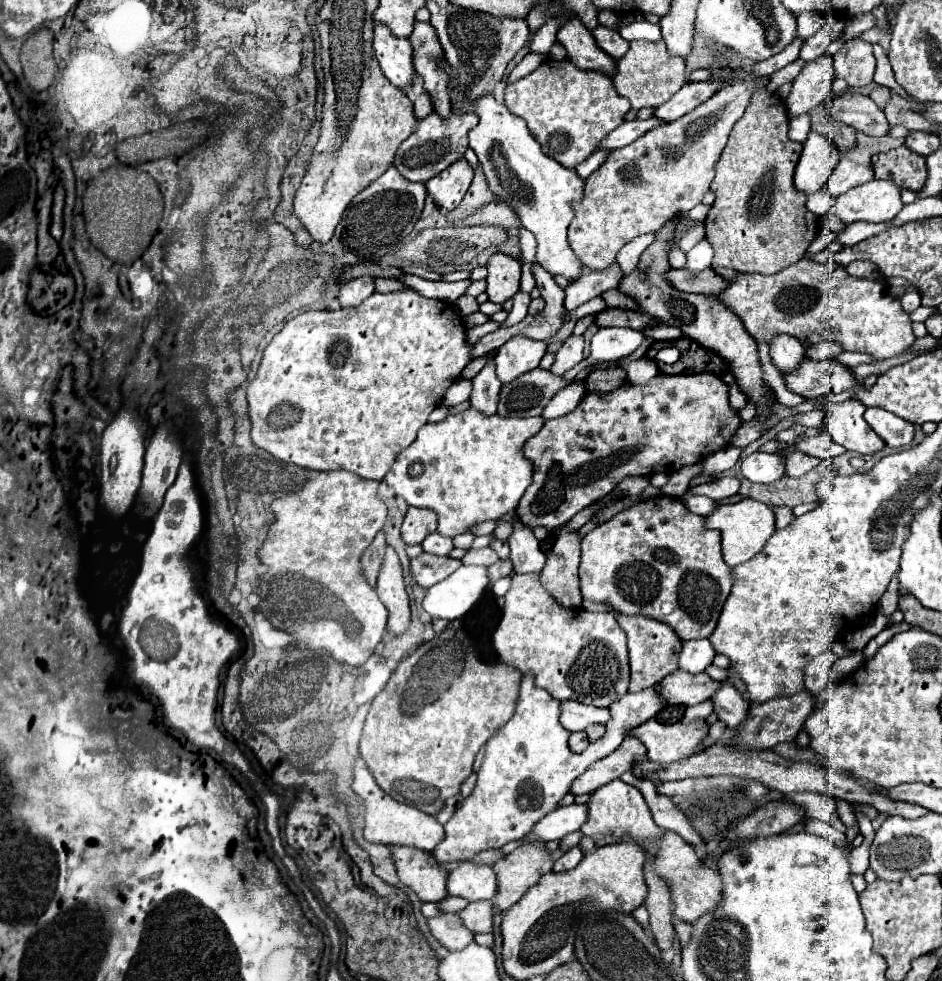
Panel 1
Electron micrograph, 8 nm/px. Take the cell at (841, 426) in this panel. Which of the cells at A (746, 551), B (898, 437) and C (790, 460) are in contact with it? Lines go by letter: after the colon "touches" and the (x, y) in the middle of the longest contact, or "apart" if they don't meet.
A: apart
B: touches (871, 427)
C: apart

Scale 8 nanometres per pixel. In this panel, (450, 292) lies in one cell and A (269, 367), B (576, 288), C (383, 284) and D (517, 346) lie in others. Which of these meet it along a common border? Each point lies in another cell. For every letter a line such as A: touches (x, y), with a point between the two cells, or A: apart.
A: touches (430, 297)
B: apart
C: touches (404, 283)
D: apart

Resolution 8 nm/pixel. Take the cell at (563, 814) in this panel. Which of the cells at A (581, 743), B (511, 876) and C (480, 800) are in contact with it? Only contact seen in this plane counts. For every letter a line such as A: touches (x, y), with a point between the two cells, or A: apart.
A: apart
B: touches (539, 837)
C: touches (542, 820)

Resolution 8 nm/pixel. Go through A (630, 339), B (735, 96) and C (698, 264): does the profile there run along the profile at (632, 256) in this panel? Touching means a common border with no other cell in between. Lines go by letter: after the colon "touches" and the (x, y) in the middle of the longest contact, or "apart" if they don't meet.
A: apart
B: touches (631, 240)
C: apart

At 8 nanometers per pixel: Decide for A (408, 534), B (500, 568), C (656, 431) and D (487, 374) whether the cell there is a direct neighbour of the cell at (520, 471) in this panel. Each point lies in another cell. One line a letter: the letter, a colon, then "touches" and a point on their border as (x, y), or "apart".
A: touches (428, 509)
B: apart
C: touches (532, 466)
D: touches (481, 411)

